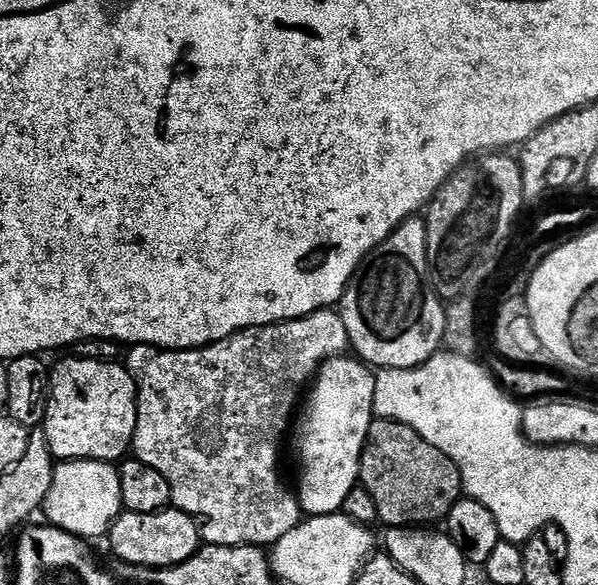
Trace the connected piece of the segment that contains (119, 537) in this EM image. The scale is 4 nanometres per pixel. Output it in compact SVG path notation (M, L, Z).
M167 509L156 513L136 513L123 510L110 526L108 540L115 560L131 563L134 567L171 567L188 561L200 546L200 523L187 511Z

